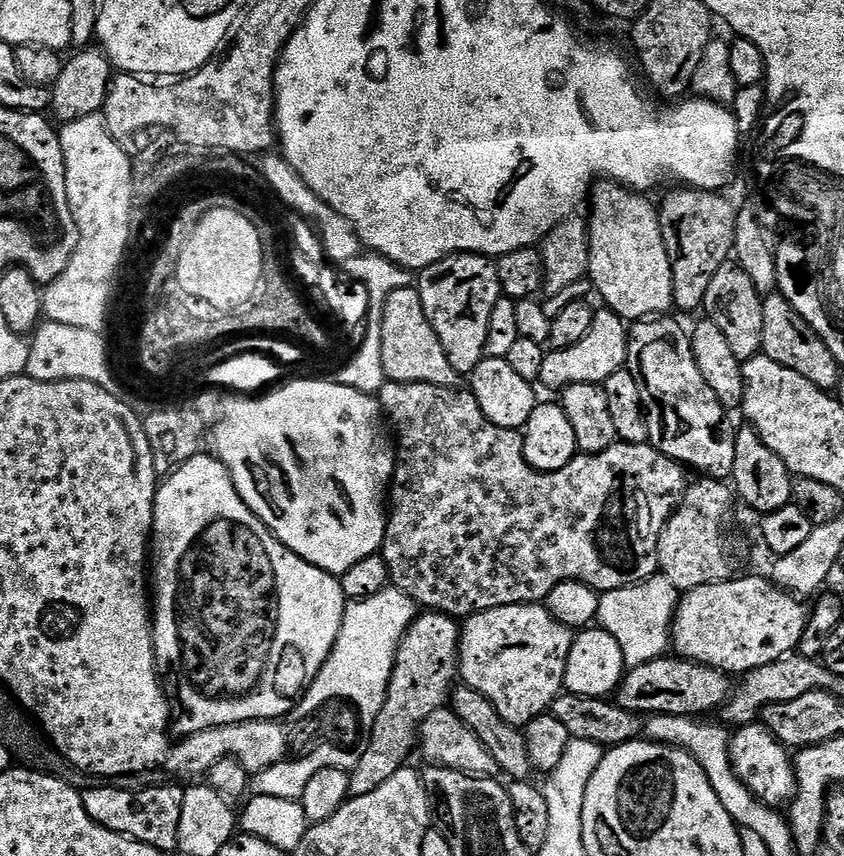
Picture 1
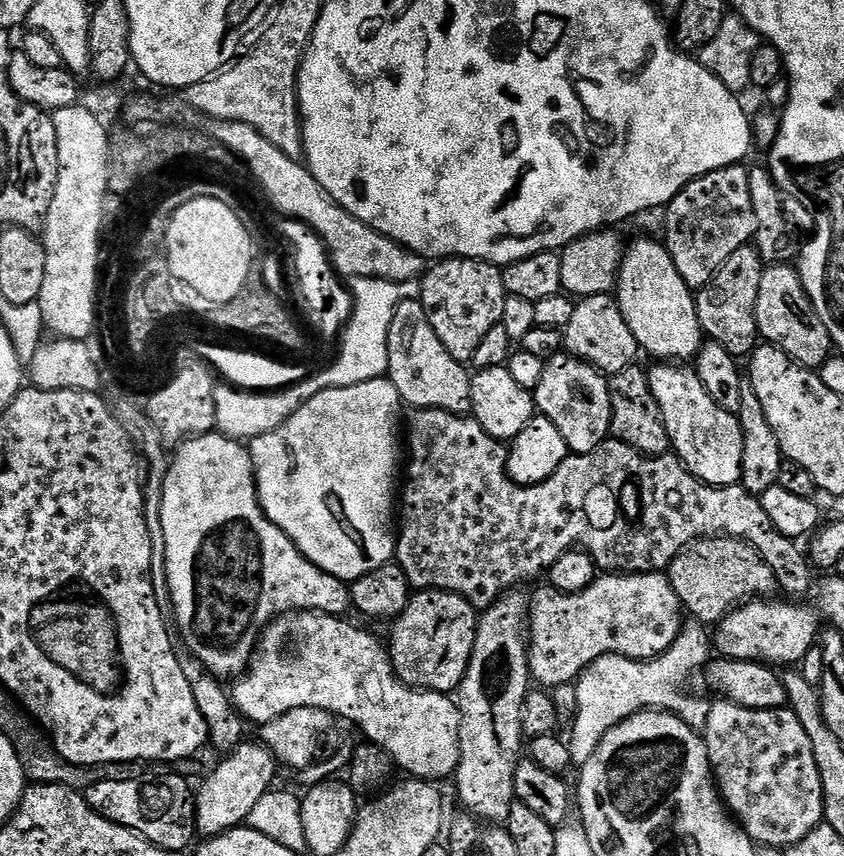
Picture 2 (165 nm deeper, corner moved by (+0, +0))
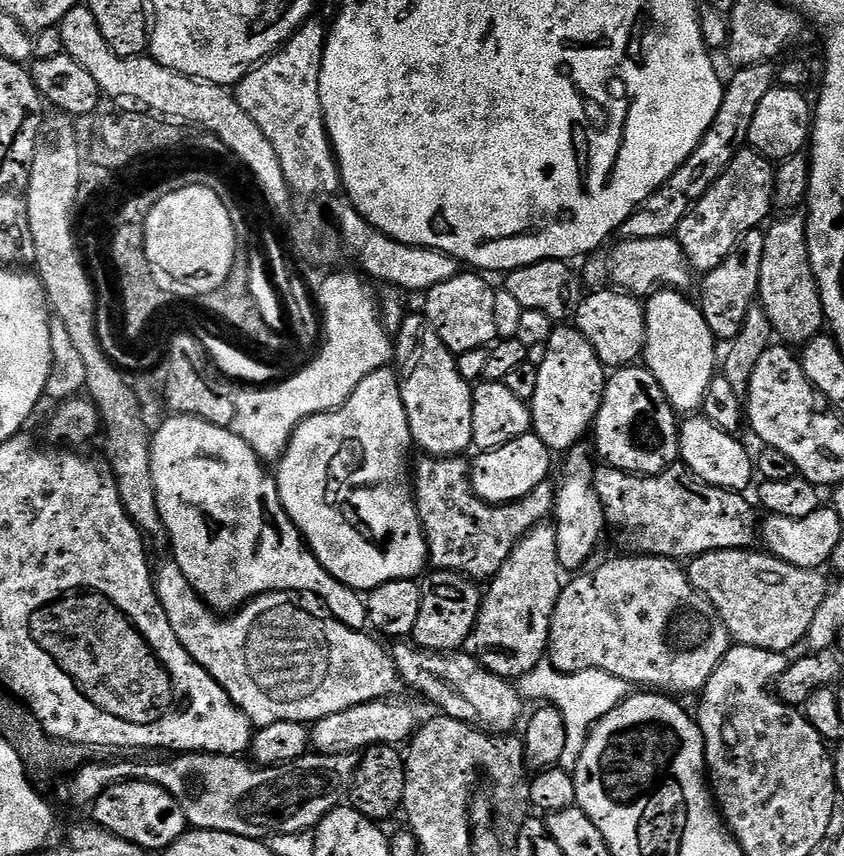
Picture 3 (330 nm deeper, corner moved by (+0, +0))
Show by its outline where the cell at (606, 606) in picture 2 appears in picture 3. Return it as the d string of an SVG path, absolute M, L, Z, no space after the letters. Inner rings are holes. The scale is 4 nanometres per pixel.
M627 554L628 556L624 556L621 560L608 560L605 564L600 564L596 568L596 572L588 572L585 571L583 574L576 574L571 577L572 580L563 585L560 590L560 597L558 598L558 606L554 610L554 618L550 622L550 638L548 639L548 650L546 653L547 663L553 664L556 669L560 672L585 672L586 670L606 670L606 674L614 674L618 678L622 678L629 686L636 686L636 684L644 684L640 686L647 686L652 690L667 690L669 693L672 692L693 692L693 694L699 693L706 686L706 682L710 678L710 674L714 674L714 670L718 666L718 662L722 662L722 658L726 653L728 653L728 649L730 647L730 637L728 631L726 630L726 626L722 622L722 618L719 614L714 610L714 606L702 595L697 588L688 580L687 571L677 561L669 560L663 556L646 556L643 554Z

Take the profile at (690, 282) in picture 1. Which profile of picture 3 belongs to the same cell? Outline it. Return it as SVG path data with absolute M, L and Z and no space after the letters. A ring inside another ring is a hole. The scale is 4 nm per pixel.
M751 146L741 148L718 182L714 182L714 186L702 194L702 198L676 227L676 241L678 246L682 246L682 254L686 254L693 273L703 274L714 270L714 266L719 266L722 258L734 250L742 234L760 228L769 219L768 211L773 211L775 195L776 173L773 161L755 152Z

